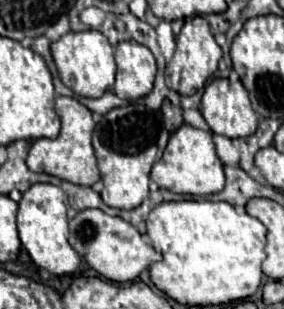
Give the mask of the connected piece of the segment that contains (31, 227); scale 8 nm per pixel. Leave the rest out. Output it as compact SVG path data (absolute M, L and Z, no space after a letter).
M34 184L28 188L20 200L18 208L18 232L22 246L28 250L36 266L46 268L52 274L72 274L80 266L80 256L68 244L68 216L66 216L68 196L62 188L54 184Z

